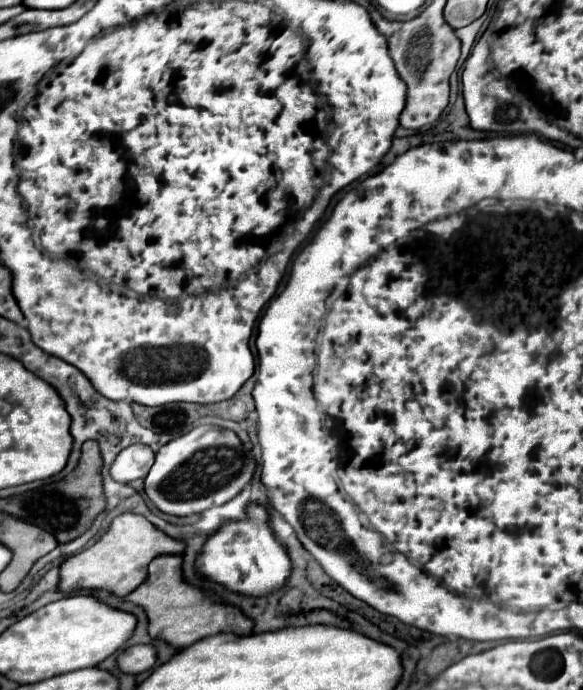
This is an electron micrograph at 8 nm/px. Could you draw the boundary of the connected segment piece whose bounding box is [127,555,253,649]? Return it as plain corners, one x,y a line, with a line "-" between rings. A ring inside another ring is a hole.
159,555
149,565
149,577
133,593
127,595
127,601
141,605
149,615
149,633
153,639
165,639
173,647
187,647
195,641
217,635
217,633
237,633
247,635
253,631
253,621
243,615
239,607
219,603
213,593
205,593
199,587
193,587
183,581
183,555

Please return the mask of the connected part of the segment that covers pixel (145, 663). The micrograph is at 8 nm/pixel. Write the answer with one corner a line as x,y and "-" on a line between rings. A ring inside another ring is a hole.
133,645
117,657
119,669
123,673
143,673
149,671
157,661
157,649
153,645

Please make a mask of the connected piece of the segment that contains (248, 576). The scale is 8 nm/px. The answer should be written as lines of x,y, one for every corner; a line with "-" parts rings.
259,505
247,507
245,521
229,521
215,535
211,535
195,565
201,575
229,587
231,591
255,597
279,589
291,571
291,561
269,527
267,511

